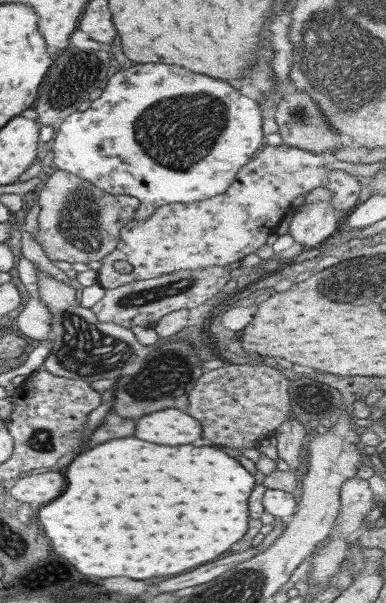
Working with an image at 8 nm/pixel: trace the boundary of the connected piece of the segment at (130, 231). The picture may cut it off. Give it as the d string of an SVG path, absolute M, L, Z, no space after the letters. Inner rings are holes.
M281 144L278 146L267 145L264 147L258 154L256 158L247 162L245 166L243 166L238 175L235 176L235 179L232 180L232 183L229 184L228 188L225 189L222 193L218 195L211 196L211 198L206 198L203 200L193 201L190 203L169 203L164 204L163 206L158 206L145 220L143 221L134 221L131 219L129 222L126 222L119 229L119 242L116 245L116 248L113 249L109 254L106 254L100 261L100 268L96 270L97 278L96 282L101 288L109 289L109 288L117 288L118 286L122 286L122 284L127 284L128 282L133 282L134 280L147 280L148 278L155 278L156 276L161 276L162 274L169 274L170 272L175 272L176 270L197 270L199 268L207 268L209 266L225 266L225 265L233 265L234 262L241 260L244 256L248 254L255 253L258 250L263 250L266 246L267 236L274 233L276 227L279 225L279 222L284 218L284 215L287 211L291 210L291 205L293 200L297 198L297 196L301 196L302 194L309 193L313 188L325 188L325 190L331 190L331 199L328 201L335 210L338 208L343 208L343 210L348 210L348 212L353 209L357 204L357 198L359 198L359 190L361 185L353 178L353 175L345 174L345 172L341 170L327 170L325 165L329 163L329 159L327 156L320 155L319 153L315 154L314 152L304 151L300 148L290 147L289 145ZM115 260L125 260L129 266L131 266L131 272L121 273L117 272L113 269L113 262Z

